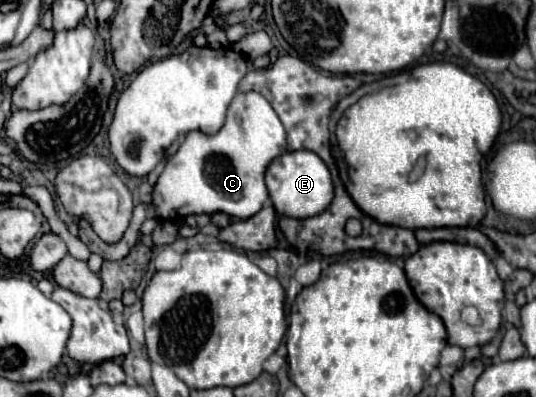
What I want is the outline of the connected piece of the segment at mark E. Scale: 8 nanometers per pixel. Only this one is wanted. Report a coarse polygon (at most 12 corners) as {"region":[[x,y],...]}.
{"region":[[286,151],[266,169],[276,213],[306,219],[334,197],[312,151]]}

